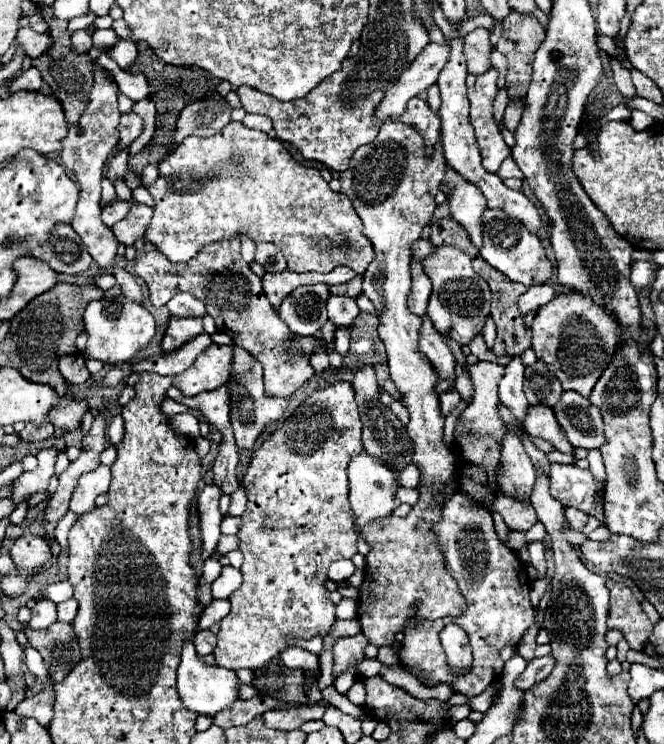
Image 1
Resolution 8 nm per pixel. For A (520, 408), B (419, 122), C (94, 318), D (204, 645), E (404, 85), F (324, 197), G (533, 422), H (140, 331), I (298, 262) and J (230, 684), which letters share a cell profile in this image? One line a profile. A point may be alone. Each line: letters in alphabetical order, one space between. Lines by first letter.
A
B
C H
D
E
F I
G
J

